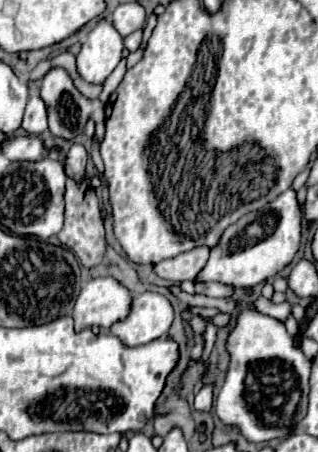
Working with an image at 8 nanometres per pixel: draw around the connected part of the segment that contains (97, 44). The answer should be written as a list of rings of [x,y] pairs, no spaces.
[[[101,19],[81,45],[77,55],[77,71],[87,83],[101,85],[113,73],[123,53],[123,37],[115,27]]]

